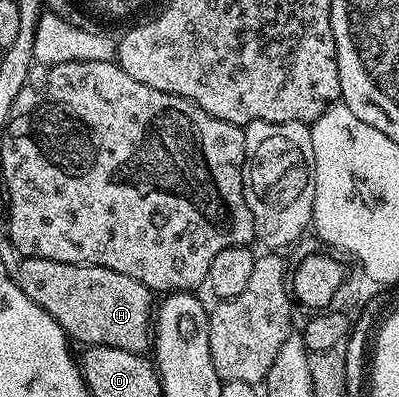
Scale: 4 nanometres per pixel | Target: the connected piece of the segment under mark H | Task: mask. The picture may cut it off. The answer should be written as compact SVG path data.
M24 256L19 259L16 279L20 290L36 302L66 331L71 341L79 340L82 346L99 344L112 346L116 350L126 350L146 354L152 348L152 321L156 315L156 296L148 286L136 282L136 278L128 278L128 274L116 274L116 270L108 270L104 266L91 264L69 264L56 262L48 258Z

